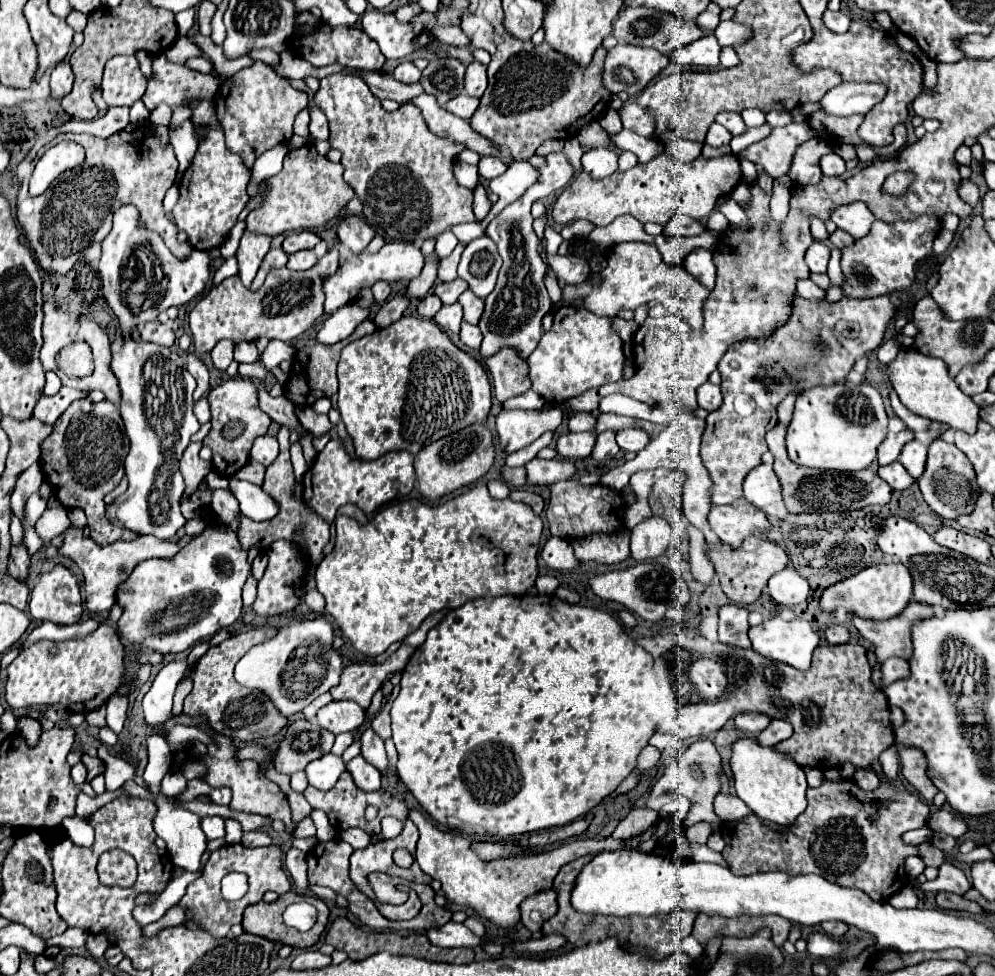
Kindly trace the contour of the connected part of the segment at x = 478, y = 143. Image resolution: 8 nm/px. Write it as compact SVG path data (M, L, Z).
M421 94L421 96L415 96L411 100L411 104L415 104L423 118L425 118L425 124L427 128L433 132L433 134L439 134L443 138L455 138L455 142L467 146L469 150L477 152L479 156L501 156L499 148L495 148L487 138L483 138L481 134L477 134L467 120L447 112L445 108L441 108L437 104L437 98L431 96L431 94Z

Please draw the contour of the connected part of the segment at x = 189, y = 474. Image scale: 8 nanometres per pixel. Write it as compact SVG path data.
M191 442L181 458L181 474L186 485L183 501L190 498L193 490L197 490L199 483L211 472L211 464L199 458L201 446L201 442Z

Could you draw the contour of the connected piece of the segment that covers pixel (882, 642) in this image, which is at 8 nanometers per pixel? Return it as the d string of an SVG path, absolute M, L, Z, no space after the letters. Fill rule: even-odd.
M911 600L907 608L889 620L865 620L859 616L851 616L853 626L859 630L863 638L875 644L877 662L885 662L889 656L909 658L913 652L911 646L911 624L919 618L933 616L931 606Z

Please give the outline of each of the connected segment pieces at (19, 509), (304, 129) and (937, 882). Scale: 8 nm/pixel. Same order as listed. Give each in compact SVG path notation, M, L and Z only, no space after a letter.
M33 464L31 468L27 468L27 470L19 476L19 482L17 482L17 486L15 486L15 490L13 490L13 496L11 496L11 508L13 508L13 514L15 514L21 522L23 522L23 516L25 516L27 498L39 490L43 482L44 472L39 464Z
M303 110L303 114L299 114L299 118L295 118L293 134L307 136L307 132L309 132L309 110Z
M943 864L939 868L939 876L935 880L924 883L915 880L909 882L909 885L922 892L945 890L945 892L953 892L953 894L965 894L971 888L971 882L963 874L963 870L959 870L957 866L951 866L951 864Z

